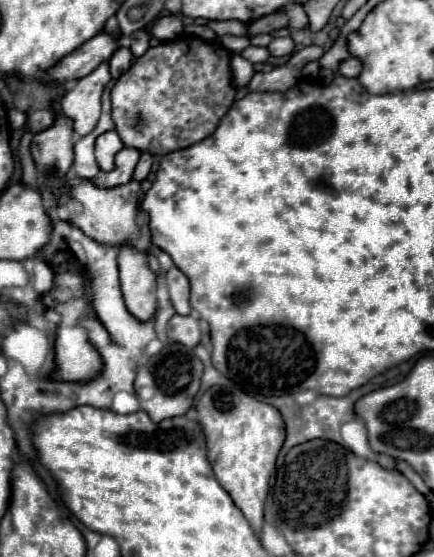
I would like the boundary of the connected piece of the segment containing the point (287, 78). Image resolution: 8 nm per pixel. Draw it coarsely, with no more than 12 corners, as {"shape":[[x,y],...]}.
{"shape":[[302,48],[286,64],[256,72],[250,92],[286,92],[324,50]]}

